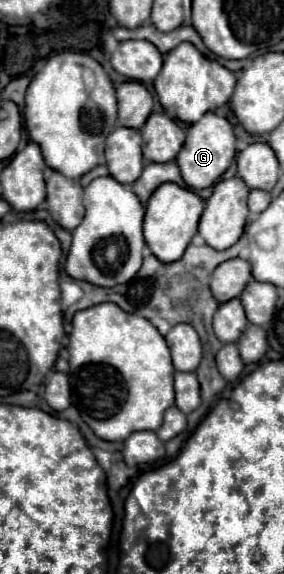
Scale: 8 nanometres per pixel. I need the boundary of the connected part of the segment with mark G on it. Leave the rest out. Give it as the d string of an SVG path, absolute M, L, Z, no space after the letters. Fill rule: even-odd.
M206 113L198 123L190 125L186 141L176 157L176 163L188 187L204 189L220 179L220 175L230 167L234 155L236 155L236 137L232 125L224 117L218 117L216 113Z

